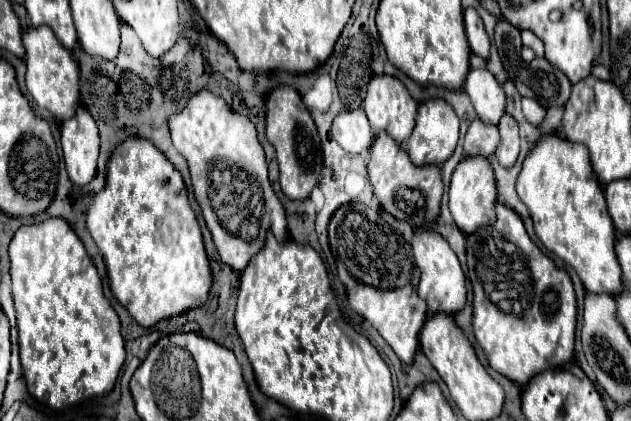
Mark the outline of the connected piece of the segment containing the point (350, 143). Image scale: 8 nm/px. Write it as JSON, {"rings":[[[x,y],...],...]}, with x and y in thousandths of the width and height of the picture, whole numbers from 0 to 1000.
{"rings":[[[545,259],[526,292],[529,330],[552,363],[574,363],[590,344],[590,306],[574,259]]]}

